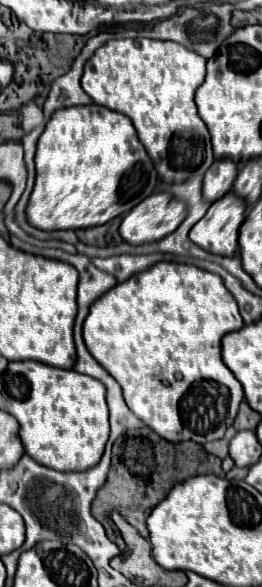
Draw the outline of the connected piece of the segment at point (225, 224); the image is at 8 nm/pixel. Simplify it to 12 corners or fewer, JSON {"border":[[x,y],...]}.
{"border":[[228,191],[192,227],[190,239],[234,255],[246,205]]}

